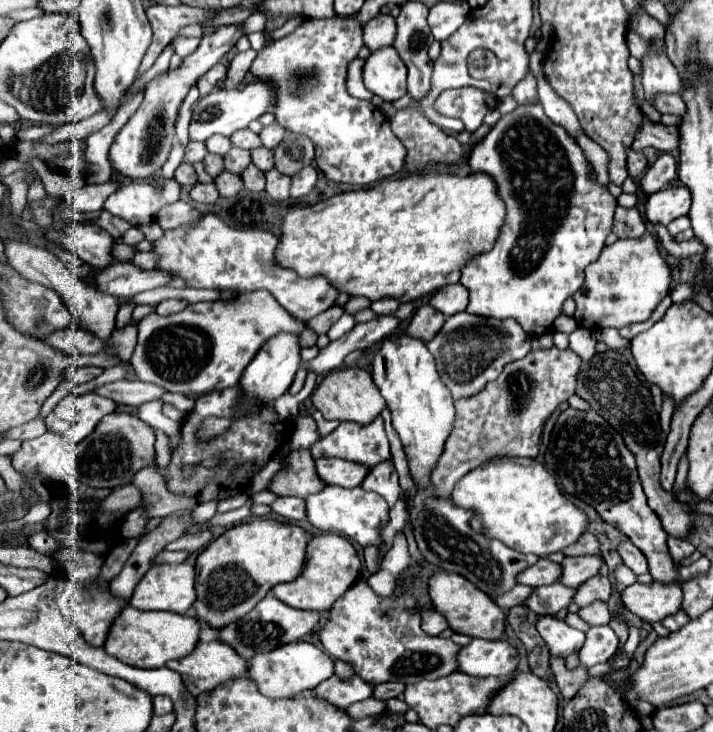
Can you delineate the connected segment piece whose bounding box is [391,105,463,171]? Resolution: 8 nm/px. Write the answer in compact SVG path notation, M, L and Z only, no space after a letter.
M407 107L403 111L397 111L397 115L391 119L391 131L397 135L397 139L405 145L407 149L407 163L405 163L405 171L421 171L427 163L435 161L435 163L455 163L461 155L461 143L447 135L441 127L433 125L419 107Z

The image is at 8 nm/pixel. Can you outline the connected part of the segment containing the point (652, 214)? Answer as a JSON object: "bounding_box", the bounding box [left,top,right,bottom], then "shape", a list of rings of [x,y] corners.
{"bounding_box":[645,185,691,225],"shape":[[[673,185],[649,195],[645,205],[645,217],[651,223],[669,225],[673,219],[687,215],[691,209],[691,191],[685,185]]]}

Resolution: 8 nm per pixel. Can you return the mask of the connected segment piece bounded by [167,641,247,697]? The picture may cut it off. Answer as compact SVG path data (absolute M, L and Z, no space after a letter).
M199 641L195 645L195 649L191 651L191 655L175 659L175 661L169 661L167 667L181 675L187 693L193 695L193 697L197 697L201 693L207 693L213 687L217 687L217 685L233 679L233 677L245 677L247 675L247 661L241 659L233 651L233 647L229 647L227 643L221 643L221 641L207 641L207 643Z

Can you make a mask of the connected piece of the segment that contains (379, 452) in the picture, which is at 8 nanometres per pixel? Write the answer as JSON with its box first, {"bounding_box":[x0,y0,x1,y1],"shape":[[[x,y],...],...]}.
{"bounding_box":[313,415,391,467],"shape":[[[379,415],[367,425],[359,425],[353,421],[343,421],[333,433],[321,439],[317,447],[313,447],[313,457],[341,457],[347,461],[363,463],[373,467],[391,457],[389,441],[383,427],[383,417]]]}

